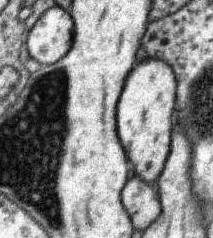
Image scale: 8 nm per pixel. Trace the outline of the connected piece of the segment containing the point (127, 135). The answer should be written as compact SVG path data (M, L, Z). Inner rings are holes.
M151 58L145 61L129 76L117 114L121 142L128 152L128 159L135 166L135 174L146 183L157 185L172 149L179 82L169 63Z

